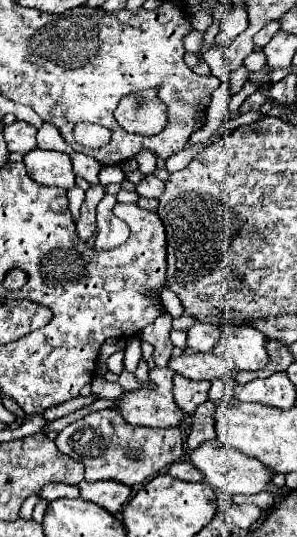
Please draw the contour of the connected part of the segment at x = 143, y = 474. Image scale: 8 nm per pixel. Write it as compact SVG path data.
M102 409L80 417L78 421L70 423L64 431L60 431L54 443L64 455L80 461L86 467L84 479L112 479L126 485L138 485L152 479L160 469L176 463L182 455L180 429L130 425L118 409Z

